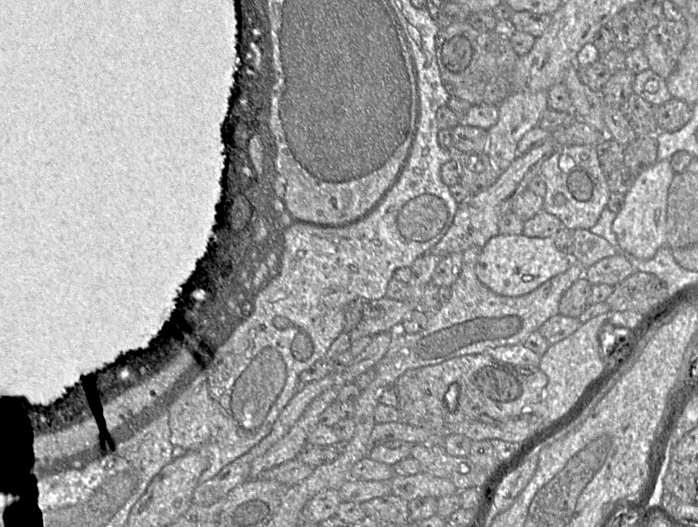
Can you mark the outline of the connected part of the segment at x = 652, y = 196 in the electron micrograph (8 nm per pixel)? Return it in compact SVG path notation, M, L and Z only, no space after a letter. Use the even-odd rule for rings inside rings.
M662 160L636 176L632 187L625 193L623 207L612 223L612 231L616 235L621 250L638 259L649 260L654 257L659 248L666 245L668 189L675 174L670 161Z

